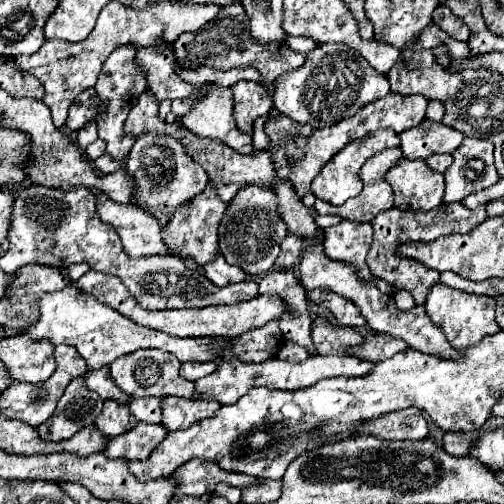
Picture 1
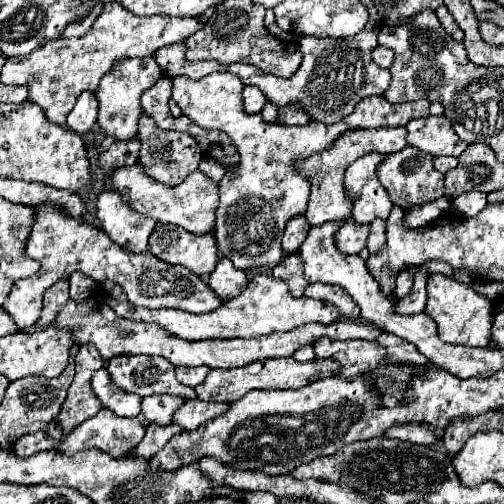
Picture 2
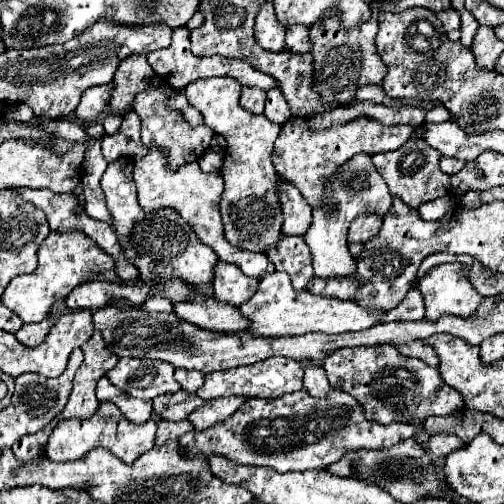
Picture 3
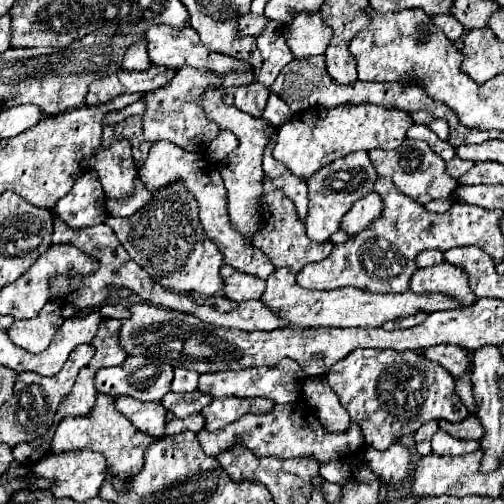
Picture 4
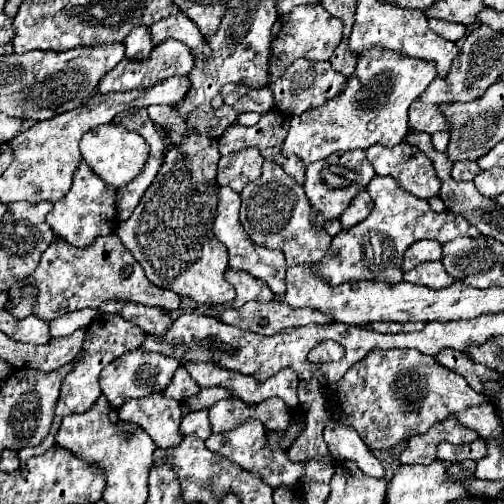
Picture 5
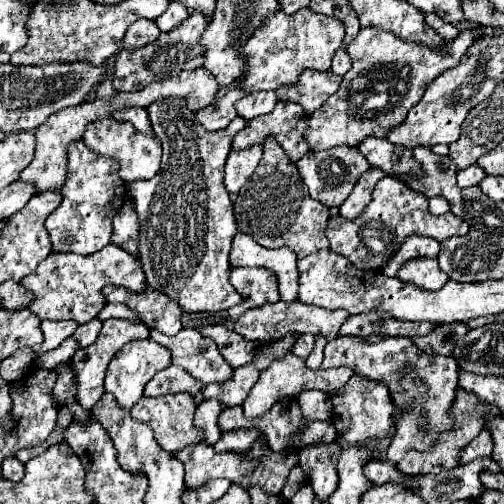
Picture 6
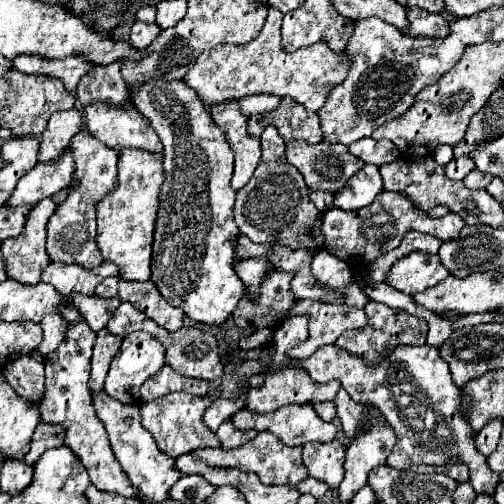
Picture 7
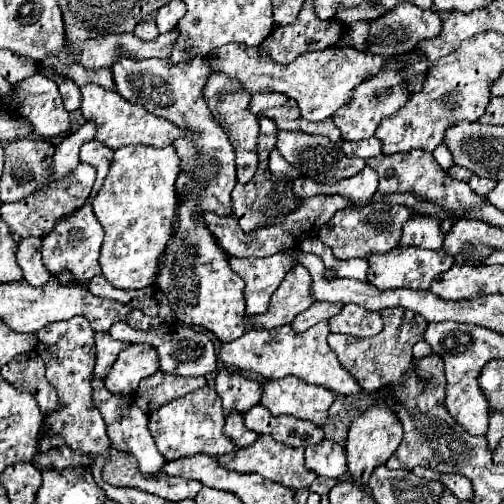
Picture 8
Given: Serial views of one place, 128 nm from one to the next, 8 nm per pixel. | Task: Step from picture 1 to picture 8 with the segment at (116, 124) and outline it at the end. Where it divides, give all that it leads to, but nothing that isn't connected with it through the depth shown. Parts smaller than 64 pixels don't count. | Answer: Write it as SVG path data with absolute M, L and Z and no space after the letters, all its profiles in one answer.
M144 20L144 22L138 22L136 28L134 28L134 36L140 38L140 40L152 40L156 38L160 32L156 28L156 22L154 20Z

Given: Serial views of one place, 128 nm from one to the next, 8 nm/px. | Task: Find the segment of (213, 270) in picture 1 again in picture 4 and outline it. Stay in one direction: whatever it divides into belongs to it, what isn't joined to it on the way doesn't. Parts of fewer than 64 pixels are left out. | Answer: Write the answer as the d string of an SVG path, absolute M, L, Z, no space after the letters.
M222 266L222 278L224 278L224 294L226 298L234 300L234 302L244 302L244 300L260 300L264 290L266 290L266 282L248 274L238 272L232 266Z

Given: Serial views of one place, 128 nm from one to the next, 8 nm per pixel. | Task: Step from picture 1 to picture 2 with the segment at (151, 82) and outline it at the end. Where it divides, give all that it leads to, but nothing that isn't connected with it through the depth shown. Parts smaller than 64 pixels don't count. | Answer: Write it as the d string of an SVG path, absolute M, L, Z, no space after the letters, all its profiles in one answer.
M212 72L200 80L192 80L192 78L172 80L172 100L180 106L182 114L196 120L196 124L200 124L202 128L226 132L236 146L240 162L232 170L226 170L224 178L220 180L220 204L218 204L218 212L216 212L214 238L218 242L220 254L226 256L228 260L232 260L232 264L240 270L254 270L254 268L262 268L262 266L272 268L282 260L284 252L280 246L280 236L284 234L284 226L292 216L296 216L296 212L304 212L304 208L308 206L308 180L304 180L294 170L296 158L306 158L322 148L328 148L328 144L332 144L330 140L336 140L336 136L344 134L346 130L406 126L414 118L428 116L428 106L430 106L428 100L390 104L388 100L384 100L384 96L368 96L368 100L360 100L360 104L356 104L356 108L350 116L346 116L344 120L340 120L336 124L310 122L306 126L286 126L286 124L268 124L262 120L260 114L244 112L242 88L244 88L244 84L232 72Z

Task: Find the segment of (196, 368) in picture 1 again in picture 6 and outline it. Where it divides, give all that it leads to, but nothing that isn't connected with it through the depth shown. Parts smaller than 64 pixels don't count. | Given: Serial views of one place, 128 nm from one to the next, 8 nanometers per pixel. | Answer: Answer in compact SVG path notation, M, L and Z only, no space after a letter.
M168 366L164 372L160 372L158 376L154 376L146 384L144 396L164 396L164 394L170 394L170 392L198 394L200 390L202 390L200 380L192 378L188 372L184 372L184 368Z

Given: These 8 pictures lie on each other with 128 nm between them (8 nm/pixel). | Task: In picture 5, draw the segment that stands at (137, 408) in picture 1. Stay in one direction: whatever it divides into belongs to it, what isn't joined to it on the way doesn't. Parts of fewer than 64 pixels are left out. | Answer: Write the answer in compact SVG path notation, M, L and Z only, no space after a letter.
M212 386L212 388L202 388L196 396L188 398L186 404L190 410L200 410L200 408L210 408L212 404L216 404L218 400L224 400L224 398L232 398L232 392L226 388L220 388L220 386Z

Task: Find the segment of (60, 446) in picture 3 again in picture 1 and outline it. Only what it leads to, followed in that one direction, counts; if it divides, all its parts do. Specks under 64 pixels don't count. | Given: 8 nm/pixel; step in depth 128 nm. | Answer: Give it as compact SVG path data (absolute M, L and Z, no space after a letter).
M106 400L102 414L94 420L94 426L102 432L104 438L116 438L120 434L126 434L132 428L130 410L114 404L114 400Z

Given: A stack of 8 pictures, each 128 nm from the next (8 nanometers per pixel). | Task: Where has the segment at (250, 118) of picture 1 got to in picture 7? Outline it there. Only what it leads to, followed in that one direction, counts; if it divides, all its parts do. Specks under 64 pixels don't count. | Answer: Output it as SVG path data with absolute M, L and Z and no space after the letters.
M260 94L260 96L246 96L244 100L238 100L240 108L244 110L244 116L254 116L254 114L266 114L278 108L280 98L278 96L268 96L268 94Z

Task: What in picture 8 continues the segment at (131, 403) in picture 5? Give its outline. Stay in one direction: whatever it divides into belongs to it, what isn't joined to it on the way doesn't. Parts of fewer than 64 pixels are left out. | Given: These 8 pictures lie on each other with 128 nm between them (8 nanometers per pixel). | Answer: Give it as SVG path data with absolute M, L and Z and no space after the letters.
M204 386L188 396L176 398L150 414L150 432L166 460L178 460L194 454L222 456L238 450L238 446L224 434L224 410L212 386Z

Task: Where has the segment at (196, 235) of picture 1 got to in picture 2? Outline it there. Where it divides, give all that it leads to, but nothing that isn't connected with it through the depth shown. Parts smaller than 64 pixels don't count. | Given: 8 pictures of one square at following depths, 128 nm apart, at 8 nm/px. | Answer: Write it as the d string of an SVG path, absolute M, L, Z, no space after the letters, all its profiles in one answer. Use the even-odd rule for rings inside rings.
M204 157L201 160L199 170L201 170L217 184L220 182L226 172L222 164L218 164L218 162L216 162L216 160L212 160L211 157ZM158 222L150 236L150 252L166 264L178 264L204 276L218 264L218 248L213 234L194 236L180 226Z

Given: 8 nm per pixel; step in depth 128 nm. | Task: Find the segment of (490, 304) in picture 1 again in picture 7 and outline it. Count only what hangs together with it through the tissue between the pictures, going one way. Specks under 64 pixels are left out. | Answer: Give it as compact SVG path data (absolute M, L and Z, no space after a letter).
M410 252L408 256L400 258L394 268L390 268L384 282L400 292L416 294L444 280L444 276L448 276L448 270L440 264L438 256Z

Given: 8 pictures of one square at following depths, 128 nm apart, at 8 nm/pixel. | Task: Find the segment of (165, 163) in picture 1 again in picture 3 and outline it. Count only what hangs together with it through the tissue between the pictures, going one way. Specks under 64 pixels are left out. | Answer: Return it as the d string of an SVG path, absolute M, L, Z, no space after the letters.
M164 86L164 88L148 88L144 92L140 92L134 102L132 102L132 110L140 116L142 120L142 142L144 146L152 148L152 146L158 146L158 148L164 148L164 152L168 152L170 156L170 164L176 168L176 164L184 164L184 162L194 162L200 158L202 152L208 150L210 146L210 140L214 136L212 128L208 128L206 124L200 124L200 126L190 126L184 118L182 112L178 110L172 110L166 106L170 94L168 92L180 92L178 88L172 88L172 86Z

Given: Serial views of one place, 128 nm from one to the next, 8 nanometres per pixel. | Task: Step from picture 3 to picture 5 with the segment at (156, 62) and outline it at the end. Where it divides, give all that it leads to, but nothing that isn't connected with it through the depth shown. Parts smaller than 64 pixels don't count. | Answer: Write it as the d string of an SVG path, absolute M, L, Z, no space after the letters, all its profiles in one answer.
M176 12L160 22L154 22L150 26L150 30L152 30L154 44L174 38L174 40L184 42L196 58L208 56L208 44L204 44L204 36L196 28L196 24L192 24L192 20L188 20L188 16L184 16L184 12Z

